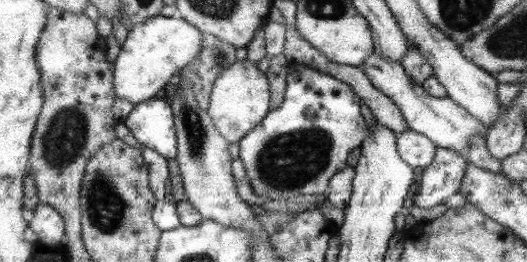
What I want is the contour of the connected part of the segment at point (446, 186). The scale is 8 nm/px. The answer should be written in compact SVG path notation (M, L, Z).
M437 148L432 162L419 177L420 190L410 200L410 205L434 208L459 192L461 180L468 162L464 154L447 148Z

